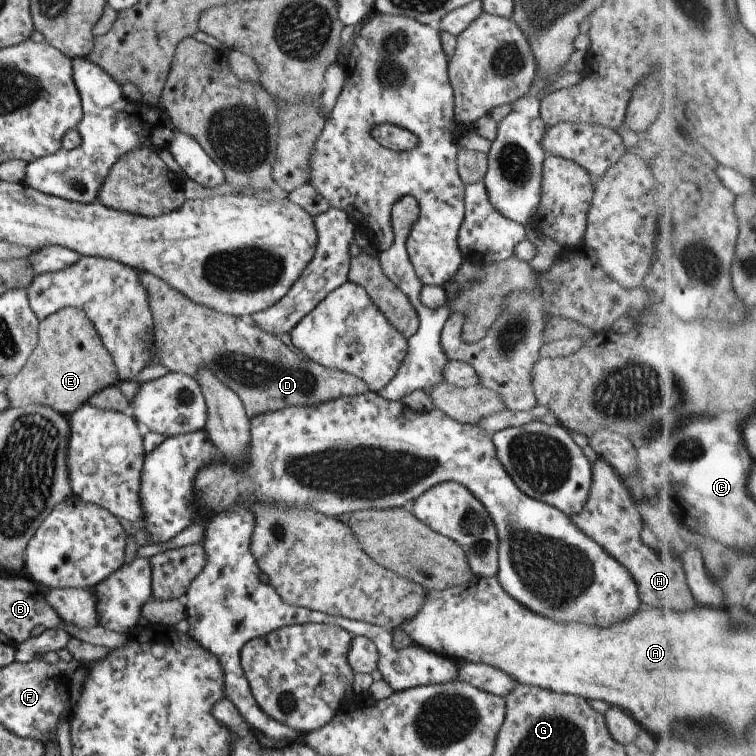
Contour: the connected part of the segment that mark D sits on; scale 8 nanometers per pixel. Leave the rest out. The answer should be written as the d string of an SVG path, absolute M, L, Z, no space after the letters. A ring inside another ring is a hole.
M140 272L137 275L147 292L147 301L153 316L153 336L160 364L172 372L189 374L196 380L200 369L204 367L212 369L217 377L240 397L249 417L287 406L316 406L328 399L350 398L370 391L361 378L346 371L326 368L303 354L296 355L296 352L282 342L281 338L261 331L245 318L227 315L192 302L185 294L178 292L152 273Z

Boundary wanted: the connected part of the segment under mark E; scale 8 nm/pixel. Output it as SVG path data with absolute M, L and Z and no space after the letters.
M64 307L39 322L39 341L28 357L22 370L9 381L5 390L12 407L42 405L52 407L61 415L68 416L103 388L120 382L117 366L110 351L102 342L95 326L86 313L78 307Z

